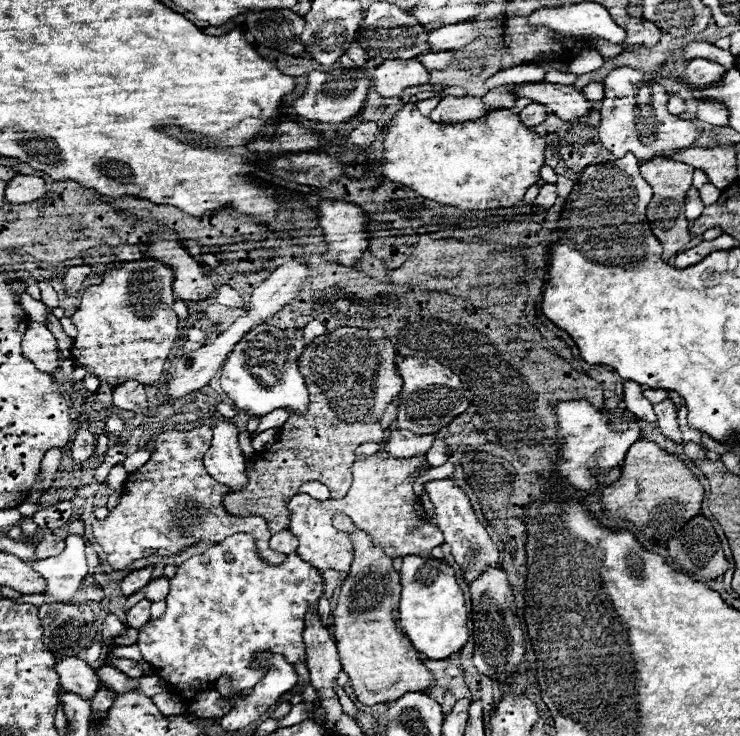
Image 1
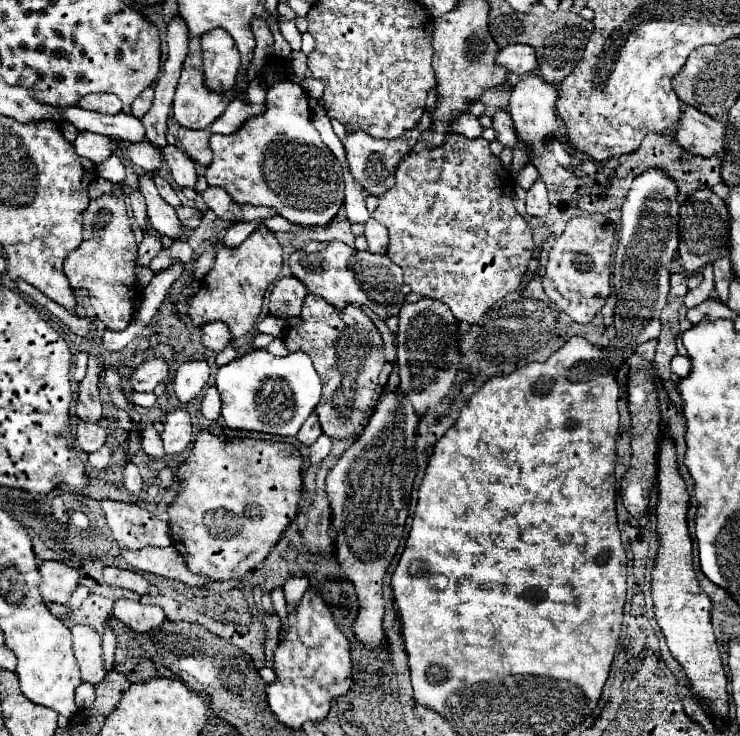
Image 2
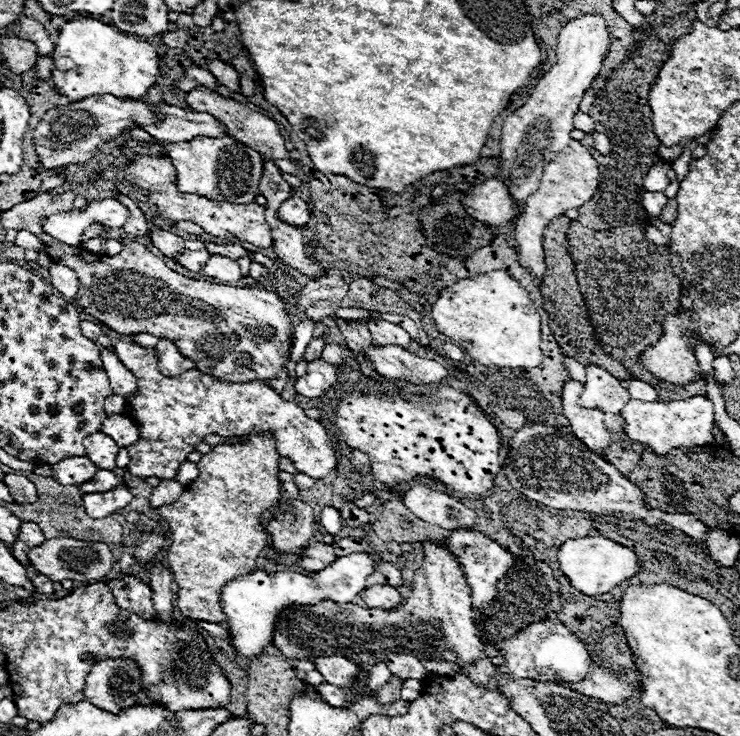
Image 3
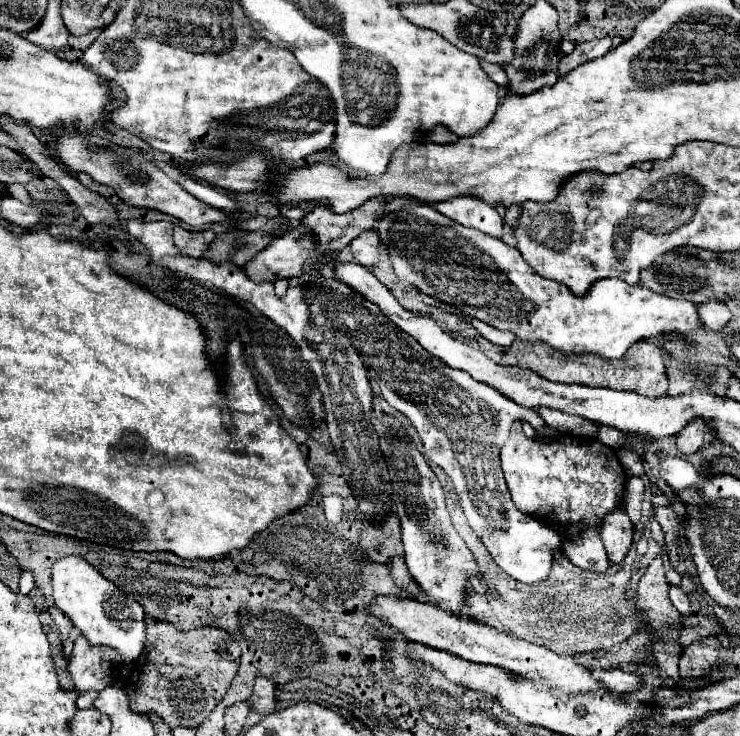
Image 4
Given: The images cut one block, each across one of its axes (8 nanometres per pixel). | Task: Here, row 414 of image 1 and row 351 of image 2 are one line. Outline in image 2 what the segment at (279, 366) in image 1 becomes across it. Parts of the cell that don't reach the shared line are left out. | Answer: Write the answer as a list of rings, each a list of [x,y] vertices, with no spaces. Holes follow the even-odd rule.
[[[252,350],[246,356],[218,368],[216,388],[222,398],[222,418],[226,428],[292,438],[316,408],[322,382],[306,354],[294,352],[278,358],[266,350]]]

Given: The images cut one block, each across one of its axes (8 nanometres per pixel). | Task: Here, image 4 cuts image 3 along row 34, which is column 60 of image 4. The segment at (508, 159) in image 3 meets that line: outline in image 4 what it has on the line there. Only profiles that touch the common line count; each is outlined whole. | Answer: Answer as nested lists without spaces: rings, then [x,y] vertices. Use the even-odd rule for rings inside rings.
[[[66,556],[52,566],[52,596],[54,604],[74,622],[90,644],[114,646],[126,664],[134,662],[146,646],[144,608],[130,596],[122,594],[82,556]]]

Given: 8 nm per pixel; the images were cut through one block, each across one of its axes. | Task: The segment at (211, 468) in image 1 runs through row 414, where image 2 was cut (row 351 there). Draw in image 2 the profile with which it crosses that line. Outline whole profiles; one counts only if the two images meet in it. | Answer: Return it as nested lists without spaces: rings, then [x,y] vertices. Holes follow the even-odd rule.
[[[210,322],[202,330],[202,344],[214,352],[220,352],[232,342],[232,334],[226,322]]]

